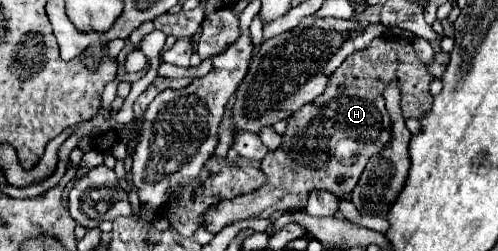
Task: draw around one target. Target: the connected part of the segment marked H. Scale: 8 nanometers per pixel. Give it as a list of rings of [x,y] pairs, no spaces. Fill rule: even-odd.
[[[402,37],[372,39],[366,49],[354,51],[344,59],[330,75],[322,95],[290,115],[282,145],[262,159],[266,183],[248,195],[222,201],[220,207],[206,215],[206,229],[218,233],[234,219],[268,219],[274,211],[302,211],[310,189],[326,189],[338,197],[348,195],[358,183],[368,159],[390,141],[392,129],[382,91],[390,81],[398,81],[398,73],[402,73],[402,115],[420,119],[430,109],[432,95],[428,85],[432,75],[418,61],[410,41]]]

